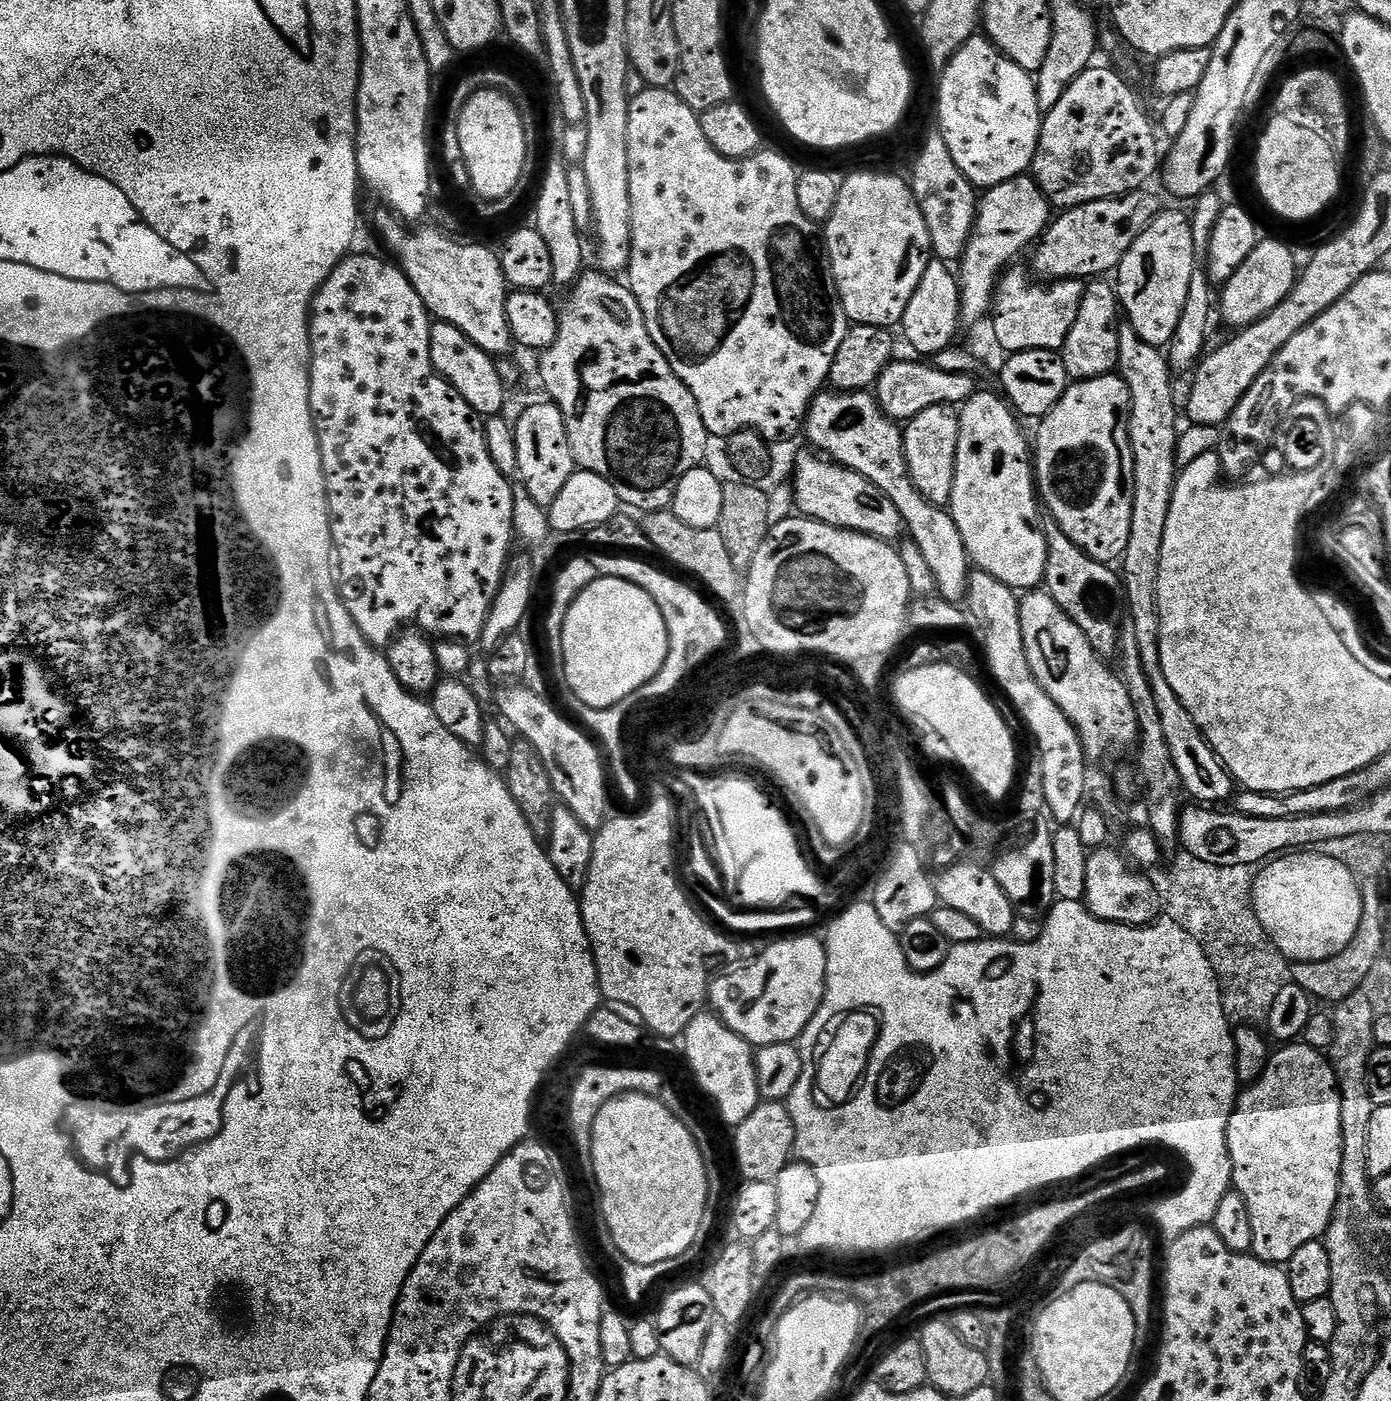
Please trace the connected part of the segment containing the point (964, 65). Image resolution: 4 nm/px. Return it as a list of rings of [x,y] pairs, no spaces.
[[[977,34],[960,47],[939,76],[938,131],[958,170],[980,190],[1025,175],[1032,167],[1042,123],[1033,73],[1022,70],[987,35]]]

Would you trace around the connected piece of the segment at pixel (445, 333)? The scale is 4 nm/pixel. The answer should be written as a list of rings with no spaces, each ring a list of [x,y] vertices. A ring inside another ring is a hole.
[[[443,322],[433,323],[430,330],[430,358],[436,371],[466,398],[466,402],[481,418],[499,416],[505,411],[504,393],[506,387],[498,378],[495,369],[496,361],[488,353],[481,350],[458,326]]]

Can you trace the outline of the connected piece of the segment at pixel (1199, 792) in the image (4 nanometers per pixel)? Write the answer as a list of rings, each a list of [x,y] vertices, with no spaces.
[[[1127,322],[1119,325],[1120,333],[1118,334],[1118,358],[1120,359],[1120,367],[1118,374],[1126,382],[1126,386],[1130,390],[1130,398],[1132,399],[1132,414],[1128,418],[1128,437],[1132,443],[1132,457],[1134,458],[1134,486],[1132,487],[1132,497],[1134,498],[1134,506],[1132,507],[1132,517],[1130,518],[1130,542],[1126,542],[1126,550],[1122,557],[1122,565],[1124,564],[1124,572],[1122,568],[1122,596],[1126,601],[1126,612],[1130,615],[1130,623],[1134,626],[1134,639],[1138,641],[1138,654],[1142,656],[1142,670],[1146,670],[1146,678],[1150,680],[1150,690],[1154,692],[1154,703],[1158,706],[1158,718],[1162,722],[1162,735],[1166,738],[1166,746],[1170,748],[1170,758],[1174,760],[1174,766],[1178,770],[1178,774],[1184,783],[1184,791],[1189,797],[1193,796],[1193,801],[1199,802],[1204,806],[1220,806],[1223,800],[1231,801],[1234,796],[1234,781],[1229,772],[1225,770],[1224,764],[1214,753],[1212,747],[1204,740],[1204,735],[1198,730],[1198,726],[1194,722],[1194,718],[1190,718],[1189,712],[1186,711],[1186,706],[1182,706],[1182,702],[1178,702],[1178,694],[1174,694],[1174,689],[1170,687],[1170,682],[1166,682],[1166,674],[1162,670],[1162,658],[1160,657],[1160,619],[1158,618],[1158,566],[1162,562],[1162,534],[1166,534],[1166,518],[1170,514],[1170,502],[1172,501],[1172,492],[1176,489],[1176,478],[1178,469],[1176,467],[1176,437],[1178,435],[1178,427],[1176,428],[1176,400],[1172,397],[1172,375],[1167,355],[1161,349],[1150,346],[1146,342],[1142,342],[1142,338],[1138,338],[1138,334],[1134,334],[1134,330]]]

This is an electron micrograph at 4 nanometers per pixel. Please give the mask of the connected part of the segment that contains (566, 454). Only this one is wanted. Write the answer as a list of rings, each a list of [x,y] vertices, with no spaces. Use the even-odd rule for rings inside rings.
[[[532,404],[520,417],[515,417],[514,427],[518,442],[518,480],[525,484],[534,502],[546,510],[578,470],[570,450],[564,415],[557,404]]]

